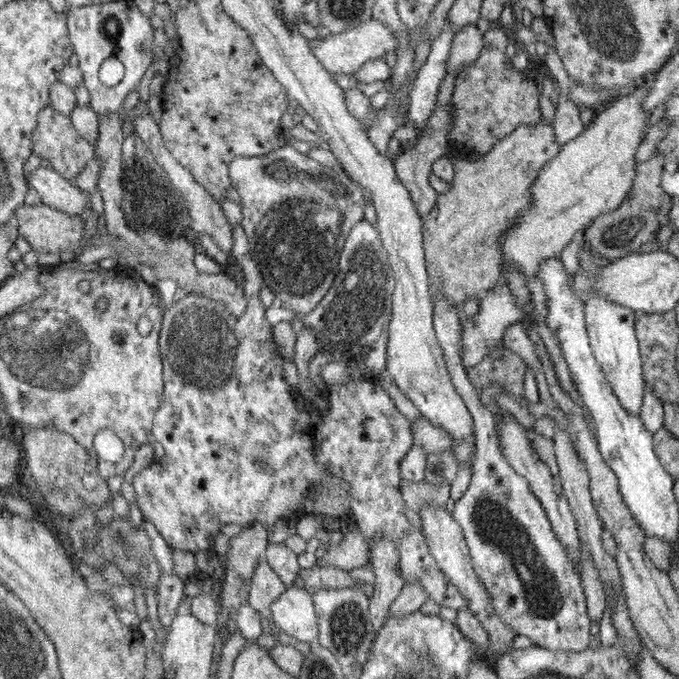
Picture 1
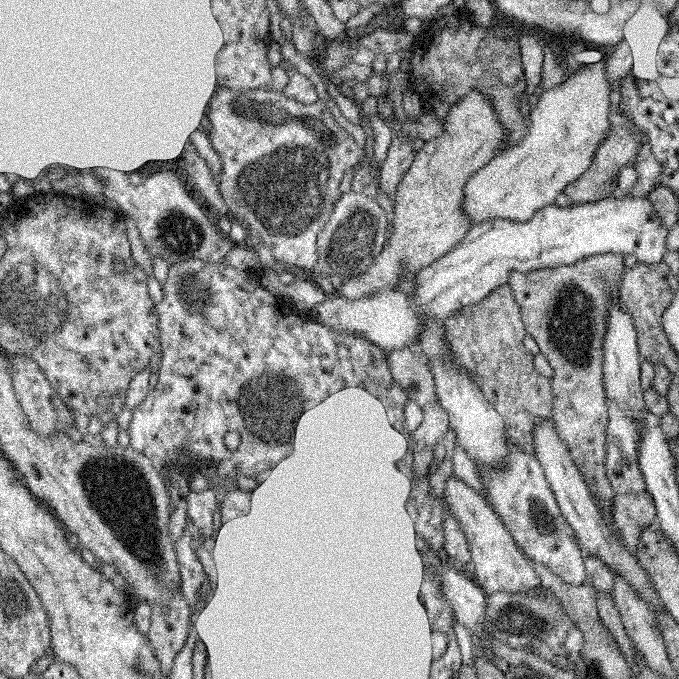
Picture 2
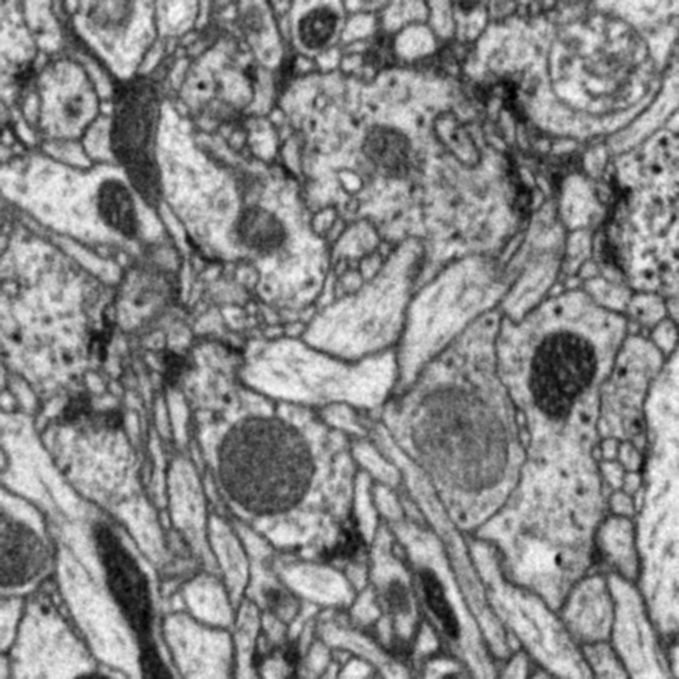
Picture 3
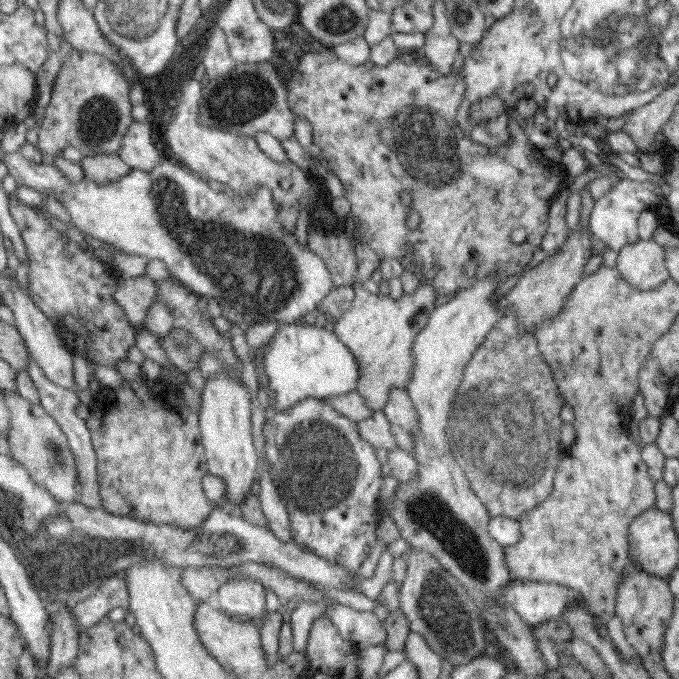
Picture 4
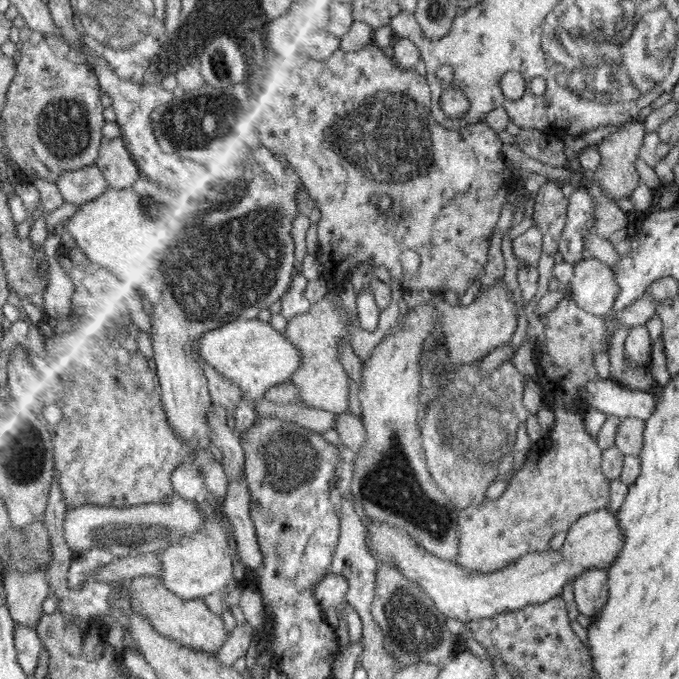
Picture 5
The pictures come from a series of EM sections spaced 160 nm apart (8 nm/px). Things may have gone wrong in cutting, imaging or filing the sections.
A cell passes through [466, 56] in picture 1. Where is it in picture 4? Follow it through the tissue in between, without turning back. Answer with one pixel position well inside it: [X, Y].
[441, 47]

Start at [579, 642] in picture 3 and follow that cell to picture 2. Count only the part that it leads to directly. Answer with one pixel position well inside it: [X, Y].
[634, 512]

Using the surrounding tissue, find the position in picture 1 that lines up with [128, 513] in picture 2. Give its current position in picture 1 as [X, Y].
[139, 568]

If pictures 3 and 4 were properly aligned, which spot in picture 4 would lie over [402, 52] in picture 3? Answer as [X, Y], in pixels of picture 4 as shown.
[438, 50]

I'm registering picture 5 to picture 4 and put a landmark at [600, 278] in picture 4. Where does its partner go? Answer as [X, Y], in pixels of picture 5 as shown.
[561, 292]

